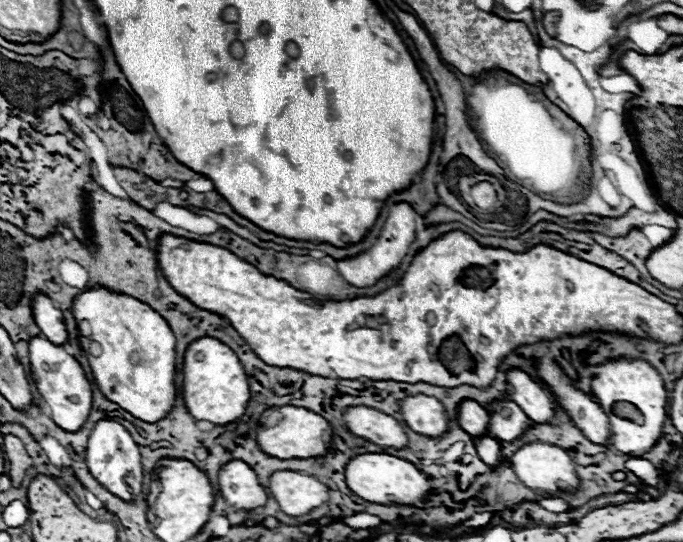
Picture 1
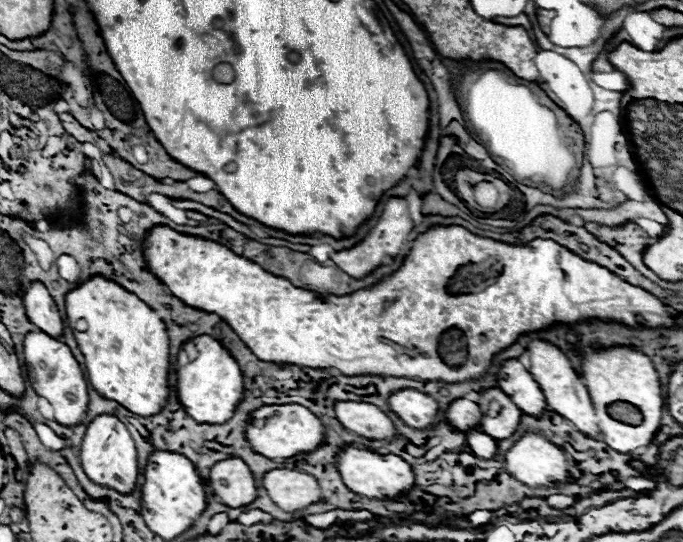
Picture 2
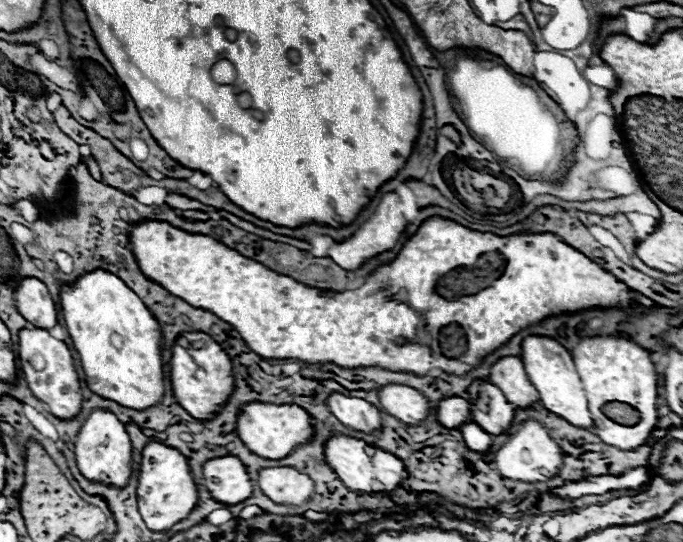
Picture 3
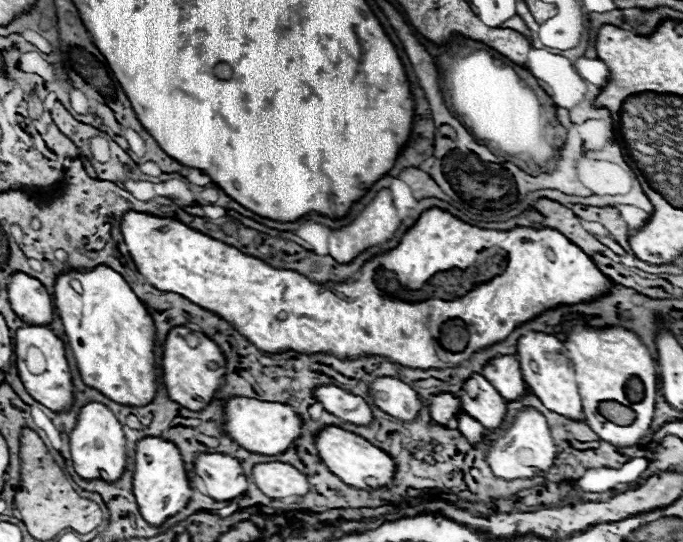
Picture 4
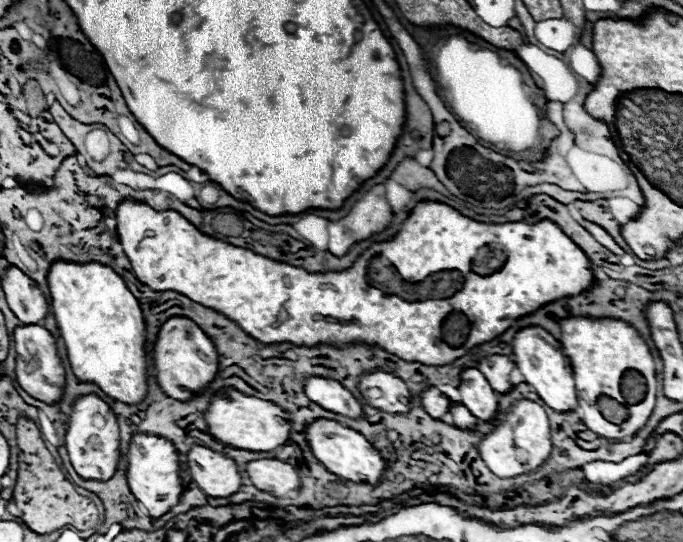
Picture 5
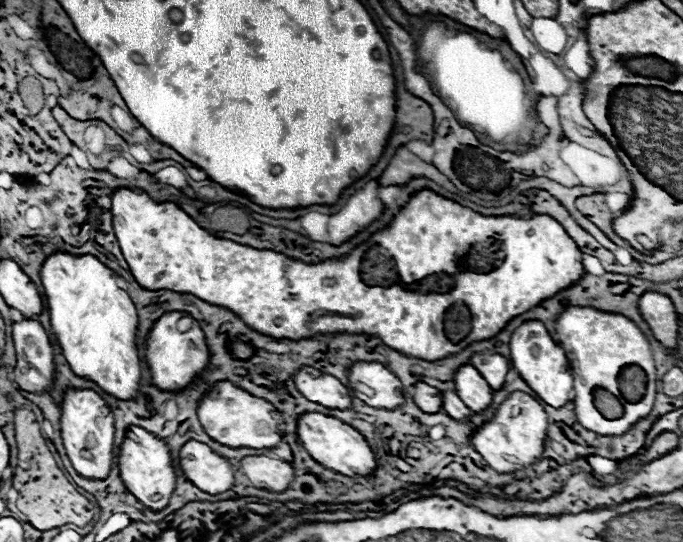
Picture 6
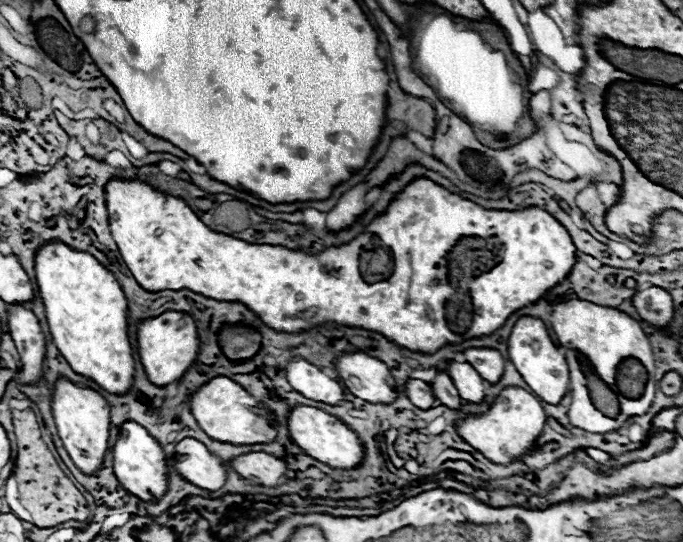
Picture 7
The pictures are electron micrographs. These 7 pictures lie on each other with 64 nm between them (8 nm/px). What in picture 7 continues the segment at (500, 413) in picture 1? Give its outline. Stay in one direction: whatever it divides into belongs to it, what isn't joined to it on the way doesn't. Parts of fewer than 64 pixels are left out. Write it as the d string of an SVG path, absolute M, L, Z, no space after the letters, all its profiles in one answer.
M452 362L450 364L450 378L452 378L454 386L458 388L462 400L468 400L470 404L484 402L486 380L482 380L482 376L468 362Z

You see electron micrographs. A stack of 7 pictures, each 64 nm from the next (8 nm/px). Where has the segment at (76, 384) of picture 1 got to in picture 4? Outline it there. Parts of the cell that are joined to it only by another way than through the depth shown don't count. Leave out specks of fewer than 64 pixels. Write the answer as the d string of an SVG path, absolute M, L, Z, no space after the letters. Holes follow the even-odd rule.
M24 326L24 328L16 330L14 346L16 346L16 368L20 372L20 378L24 382L24 388L28 390L28 394L34 400L38 400L40 404L44 404L46 408L50 408L52 412L68 410L74 404L74 384L72 384L72 374L70 374L64 342L60 338L56 338L52 334L52 330L46 326ZM30 348L38 348L46 358L46 370L42 374L32 374L26 366L26 354Z

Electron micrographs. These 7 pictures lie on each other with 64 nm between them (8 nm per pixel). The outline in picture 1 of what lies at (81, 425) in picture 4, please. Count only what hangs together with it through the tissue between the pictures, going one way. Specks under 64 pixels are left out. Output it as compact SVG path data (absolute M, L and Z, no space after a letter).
M104 418L94 426L86 446L86 464L92 476L120 500L134 502L140 496L142 480L144 480L142 456L140 456L138 444L132 440L128 430L124 430L124 426L120 426L118 422Z

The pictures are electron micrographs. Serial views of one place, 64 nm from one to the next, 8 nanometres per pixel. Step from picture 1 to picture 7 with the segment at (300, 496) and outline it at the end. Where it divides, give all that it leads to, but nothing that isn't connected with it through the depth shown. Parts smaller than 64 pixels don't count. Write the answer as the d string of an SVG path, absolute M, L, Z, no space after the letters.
M252 452L238 456L232 462L232 468L248 478L252 484L262 484L262 486L278 486L280 478L286 474L286 462L280 458L274 458L264 452Z

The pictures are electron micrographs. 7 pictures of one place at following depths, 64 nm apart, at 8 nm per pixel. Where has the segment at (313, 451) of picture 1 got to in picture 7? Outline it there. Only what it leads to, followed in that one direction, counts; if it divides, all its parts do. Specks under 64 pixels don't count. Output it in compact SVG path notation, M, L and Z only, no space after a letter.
M212 378L212 382L206 382L196 394L192 394L190 408L200 428L218 442L236 446L270 444L278 436L272 418L268 418L268 412L264 410L264 404L254 400L240 384L230 378Z

